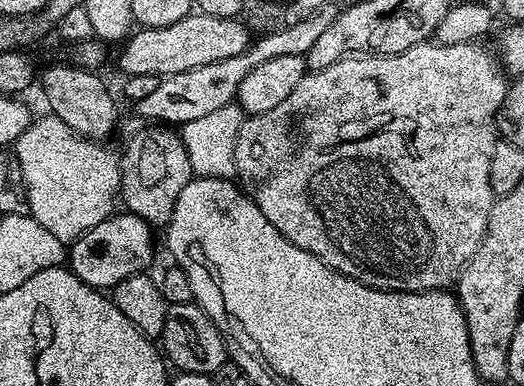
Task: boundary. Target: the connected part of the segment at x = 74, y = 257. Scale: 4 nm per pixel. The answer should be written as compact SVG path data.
M128 211L114 212L99 227L91 227L67 249L67 265L73 274L93 289L112 290L114 285L121 284L129 277L146 272L153 261L154 230L143 219Z

